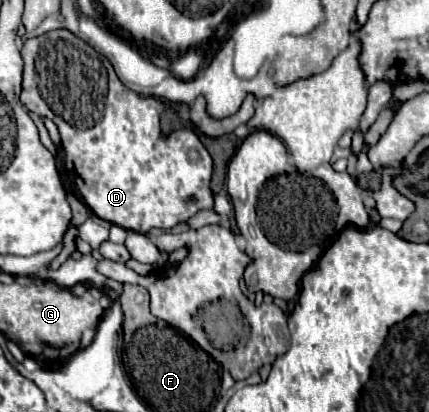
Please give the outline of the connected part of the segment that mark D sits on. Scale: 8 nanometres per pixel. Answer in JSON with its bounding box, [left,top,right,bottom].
[21,30,213,234]

